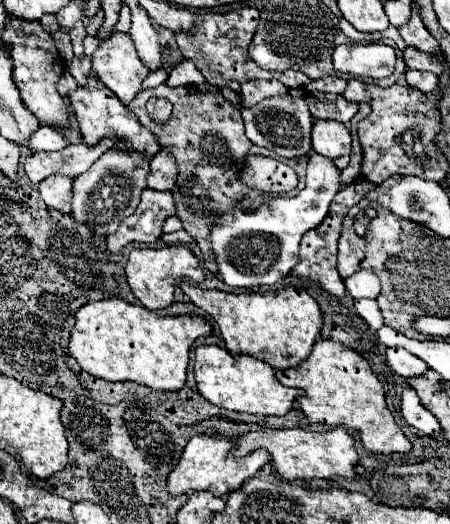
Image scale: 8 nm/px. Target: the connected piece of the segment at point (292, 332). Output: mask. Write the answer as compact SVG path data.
M181 282L179 288L191 298L195 306L215 318L231 356L251 354L271 364L273 370L285 370L303 362L309 356L315 338L323 328L319 304L301 288L287 286L265 294L201 290L191 286L189 282Z

